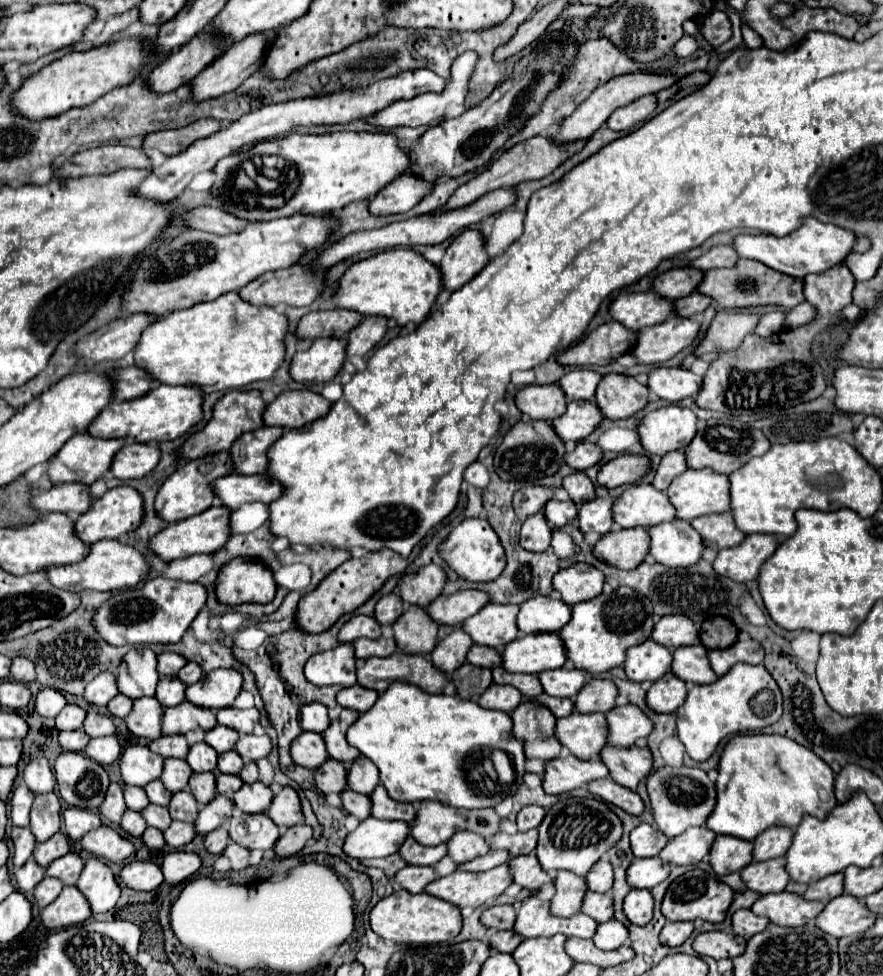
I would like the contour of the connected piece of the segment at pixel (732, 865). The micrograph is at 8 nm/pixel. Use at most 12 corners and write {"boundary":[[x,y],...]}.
{"boundary":[[733,836],[715,838],[715,874],[739,872],[753,862],[753,842]]}

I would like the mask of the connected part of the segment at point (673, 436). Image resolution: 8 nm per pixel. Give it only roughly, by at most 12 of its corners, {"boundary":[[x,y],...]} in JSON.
{"boundary":[[667,406],[639,424],[649,454],[685,450],[697,434],[689,408]]}

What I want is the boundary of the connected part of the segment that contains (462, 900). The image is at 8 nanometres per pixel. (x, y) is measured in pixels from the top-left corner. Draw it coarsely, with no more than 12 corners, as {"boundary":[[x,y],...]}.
{"boundary":[[501,864],[477,874],[455,870],[425,892],[477,908],[513,878]]}

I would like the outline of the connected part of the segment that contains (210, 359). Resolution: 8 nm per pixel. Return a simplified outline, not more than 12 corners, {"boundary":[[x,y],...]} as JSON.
{"boundary":[[237,292],[145,328],[135,364],[241,388],[285,360],[289,320]]}

